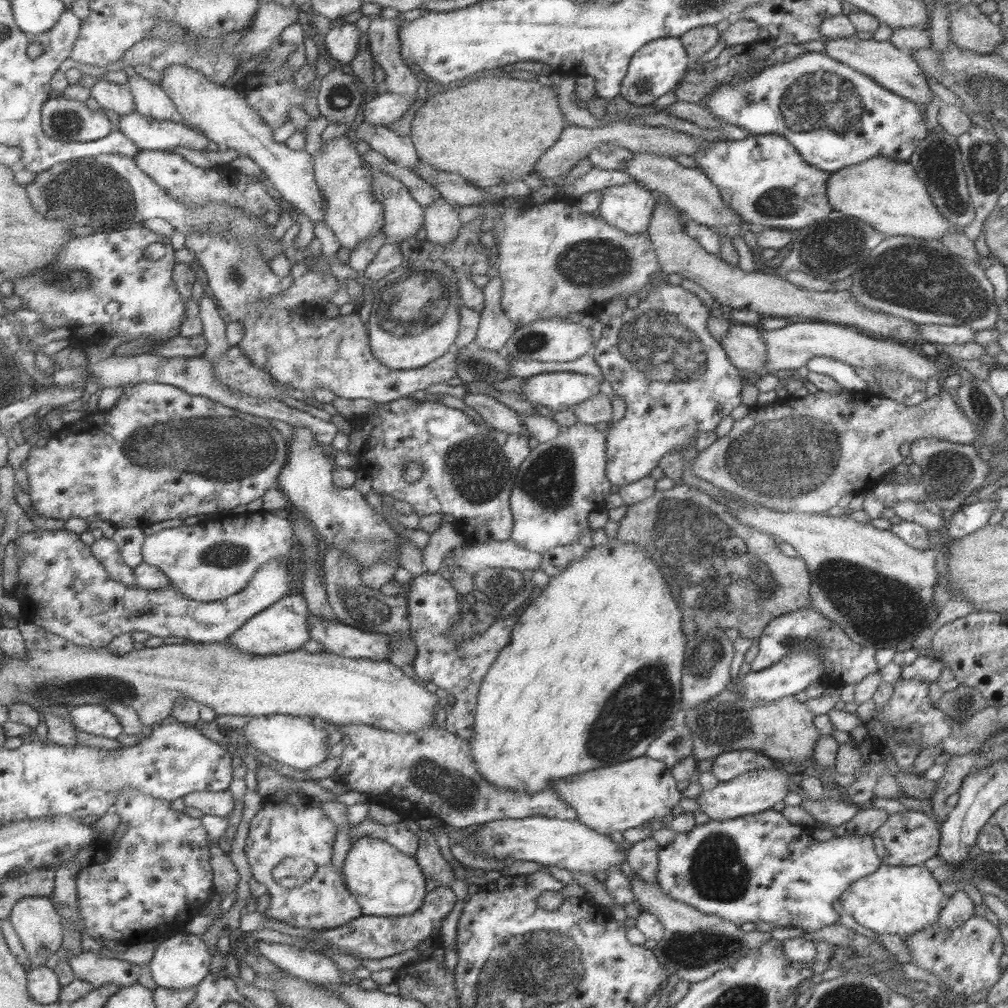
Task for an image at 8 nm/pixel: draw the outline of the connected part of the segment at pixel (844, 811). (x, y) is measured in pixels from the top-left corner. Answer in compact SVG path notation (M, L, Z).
M802 799L800 806L813 817L813 820L817 820L817 822L826 824L829 827L845 824L855 815L857 810L861 810L861 808L849 802L836 801L835 799L822 801Z

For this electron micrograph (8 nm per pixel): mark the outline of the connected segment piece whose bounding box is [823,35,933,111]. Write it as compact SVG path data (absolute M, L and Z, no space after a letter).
M851 35L847 38L825 38L823 52L829 58L841 62L841 64L845 64L845 66L857 70L861 74L865 74L865 76L873 79L873 82L885 87L885 90L889 90L889 92L913 102L922 111L933 99L933 93L927 87L922 68L914 61L909 52L898 49L888 40L861 40L856 35Z

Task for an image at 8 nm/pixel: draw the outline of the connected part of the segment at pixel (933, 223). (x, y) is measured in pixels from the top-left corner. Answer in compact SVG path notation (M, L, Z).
M885 156L867 158L865 162L857 162L853 166L847 166L829 175L825 180L825 196L832 210L841 214L857 218L870 224L883 238L889 236L913 236L921 240L933 240L941 243L941 238L951 232L961 232L962 228L945 220L935 205L931 202L927 189L923 182L915 175L913 166L906 162L899 162Z

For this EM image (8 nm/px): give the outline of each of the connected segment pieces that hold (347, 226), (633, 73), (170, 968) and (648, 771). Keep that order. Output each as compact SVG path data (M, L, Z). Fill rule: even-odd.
M347 133L327 145L322 144L320 154L313 156L317 182L326 198L325 224L339 240L340 247L350 252L385 229L384 203L372 190L373 167L363 159L363 155L359 156L355 141L352 134Z
M665 37L646 42L628 61L628 67L621 81L620 95L633 105L650 106L657 98L673 90L685 76L690 65L679 37Z
M184 930L161 941L149 964L159 987L191 989L197 987L201 981L204 981L211 974L209 972L211 957L209 946L205 944L205 940L201 936Z
M643 754L640 757L629 759L628 761L599 767L585 774L573 774L567 778L558 778L549 782L549 787L567 806L570 806L576 814L576 819L591 830L596 830L599 834L609 835L613 831L620 833L628 828L641 826L643 822L655 818L658 821L670 818L678 810L678 800L682 794L675 787L676 780L672 777L670 768L660 760L653 760Z

